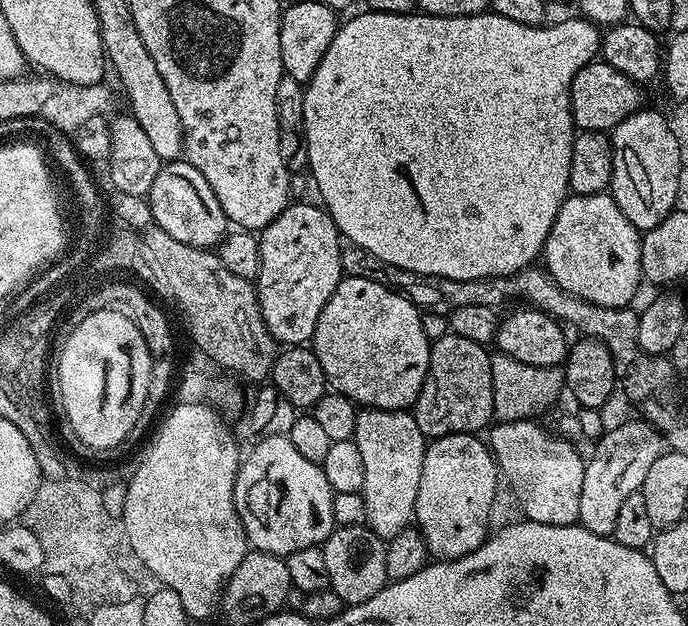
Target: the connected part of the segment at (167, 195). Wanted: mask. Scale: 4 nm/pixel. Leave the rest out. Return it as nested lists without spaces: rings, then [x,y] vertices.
[[[187,159],[164,162],[146,199],[152,211],[153,225],[166,230],[170,238],[186,242],[186,246],[215,249],[229,231],[230,221],[222,206],[218,206],[218,198],[214,198],[210,182],[206,182],[206,178],[202,178],[202,174],[198,174],[198,170],[194,170],[194,166]]]

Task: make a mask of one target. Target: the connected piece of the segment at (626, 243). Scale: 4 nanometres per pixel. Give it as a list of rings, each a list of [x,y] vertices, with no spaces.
[[[572,194],[562,202],[562,206],[558,210],[554,226],[544,243],[542,264],[548,275],[552,277],[552,281],[562,290],[598,306],[626,308],[633,303],[631,300],[635,298],[640,284],[642,285],[641,235],[640,229],[632,225],[630,218],[626,218],[626,214],[622,214],[622,210],[618,210],[611,195],[578,196]]]

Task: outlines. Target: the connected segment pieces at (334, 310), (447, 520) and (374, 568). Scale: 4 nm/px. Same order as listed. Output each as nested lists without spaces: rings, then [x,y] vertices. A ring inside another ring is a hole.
[[[344,276],[334,294],[330,294],[330,302],[322,306],[318,326],[314,326],[310,341],[310,349],[321,362],[331,391],[340,392],[364,408],[400,412],[411,409],[422,390],[430,362],[430,342],[426,338],[426,330],[422,330],[421,315],[421,309],[399,292],[378,282],[370,282],[370,278]]]
[[[459,432],[437,436],[427,445],[414,517],[429,553],[437,561],[457,560],[482,546],[490,535],[488,519],[496,504],[496,458],[479,435]]]
[[[364,524],[349,528],[337,527],[324,541],[322,563],[328,571],[328,587],[334,590],[334,594],[338,594],[338,598],[344,600],[345,605],[365,604],[389,583],[384,545],[385,541]]]

